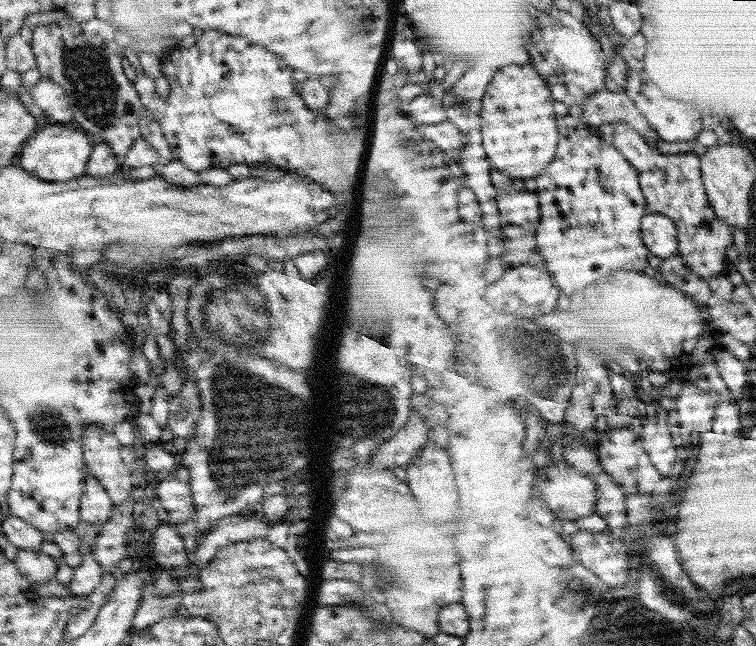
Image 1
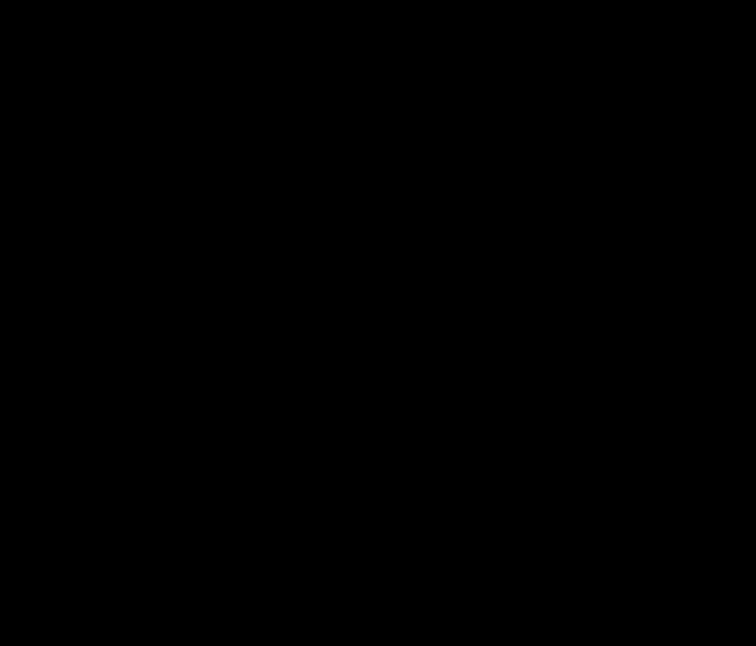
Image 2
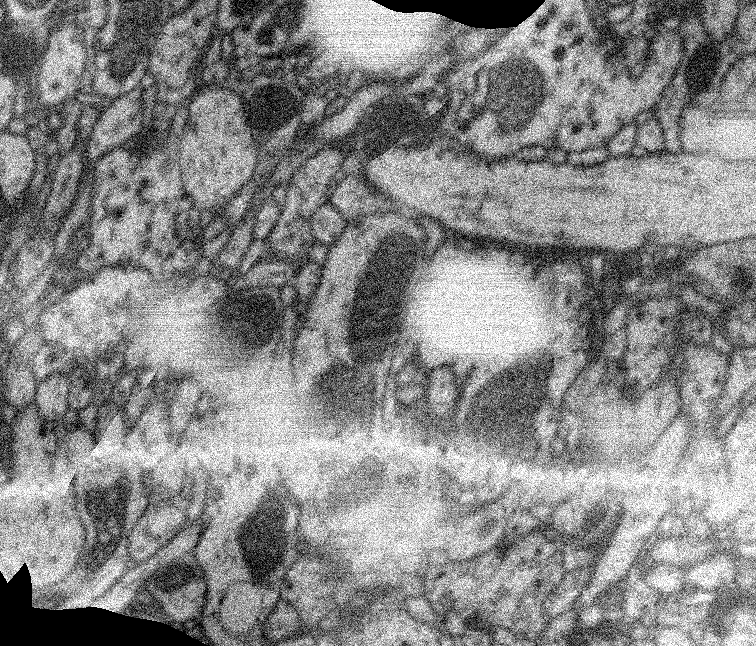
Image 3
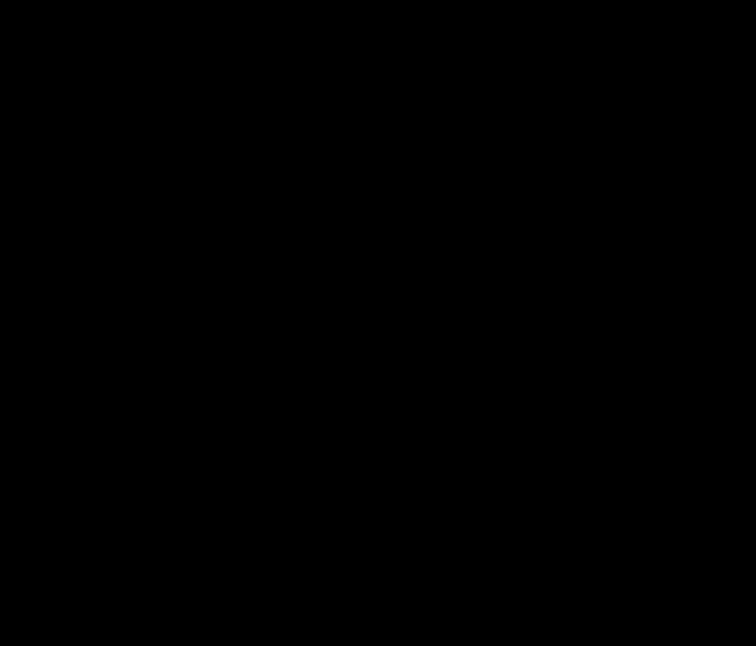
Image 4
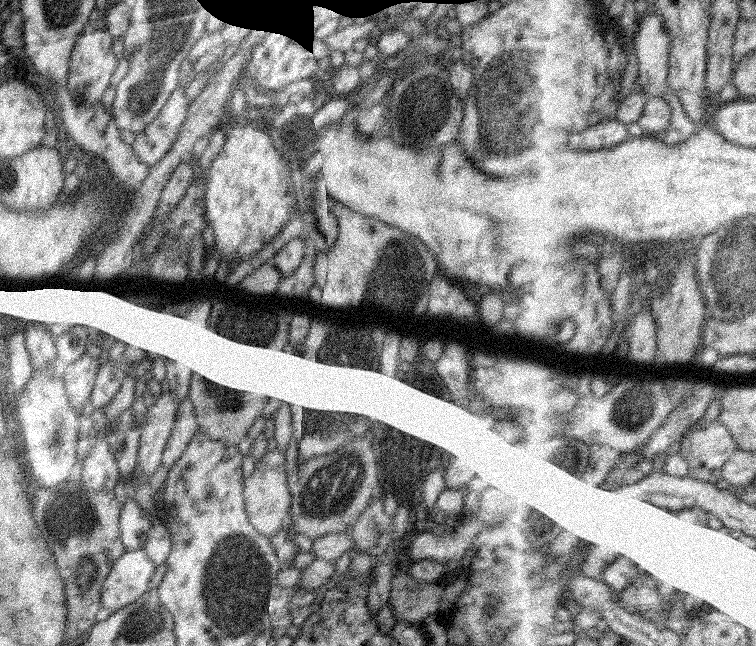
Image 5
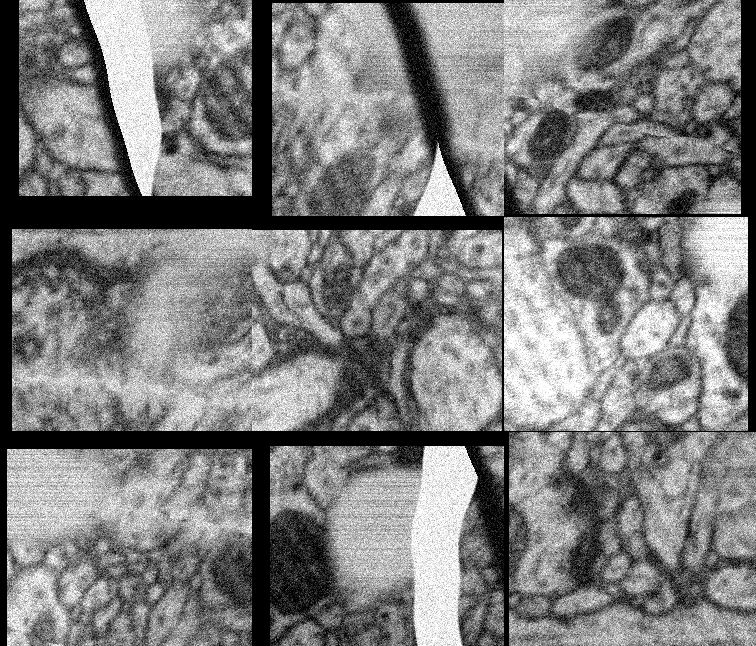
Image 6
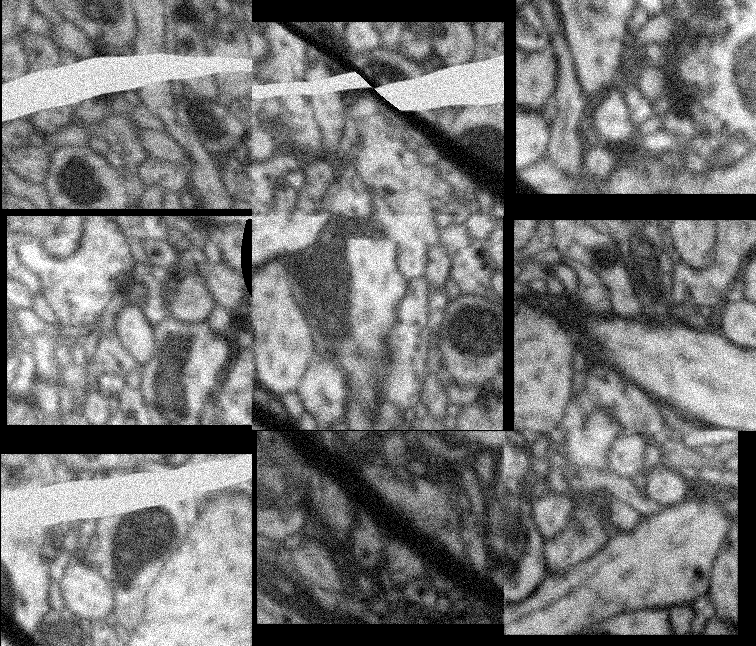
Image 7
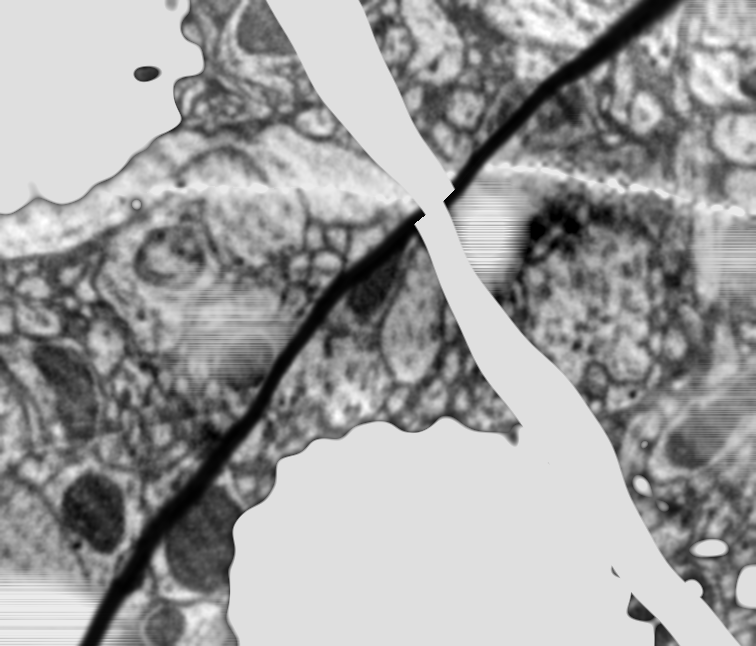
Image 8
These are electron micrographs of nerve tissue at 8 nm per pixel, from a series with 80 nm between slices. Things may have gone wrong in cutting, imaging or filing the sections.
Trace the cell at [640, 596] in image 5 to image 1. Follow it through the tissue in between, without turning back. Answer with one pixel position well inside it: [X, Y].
[37, 568]

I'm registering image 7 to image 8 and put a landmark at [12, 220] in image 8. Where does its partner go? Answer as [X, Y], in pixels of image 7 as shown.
[750, 394]

